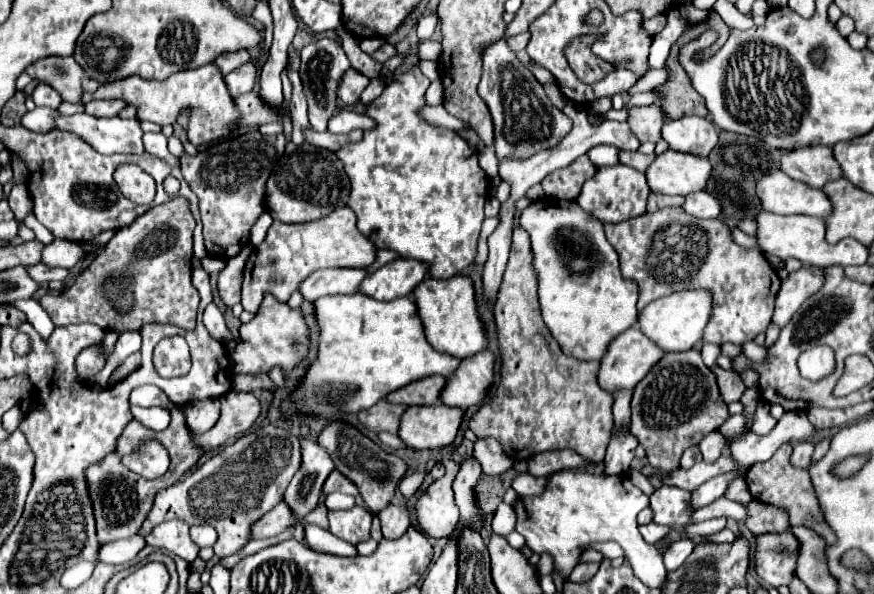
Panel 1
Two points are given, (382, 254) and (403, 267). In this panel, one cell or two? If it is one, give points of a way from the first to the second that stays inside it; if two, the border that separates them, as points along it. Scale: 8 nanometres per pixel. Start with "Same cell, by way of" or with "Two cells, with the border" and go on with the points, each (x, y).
Two cells, with the border (368, 274), (372, 274), (381, 266), (385, 266), (385, 264), (389, 264), (389, 262), (393, 262), (393, 260), (400, 257)

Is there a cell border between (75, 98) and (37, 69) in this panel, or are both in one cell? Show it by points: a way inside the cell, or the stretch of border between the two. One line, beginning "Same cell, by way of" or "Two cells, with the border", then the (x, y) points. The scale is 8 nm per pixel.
Same cell, by way of (66, 90)

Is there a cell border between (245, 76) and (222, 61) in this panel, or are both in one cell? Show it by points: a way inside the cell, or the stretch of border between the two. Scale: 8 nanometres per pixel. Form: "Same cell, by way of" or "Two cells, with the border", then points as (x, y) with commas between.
Two cells, with the border (224, 75), (227, 75), (229, 74), (229, 72), (232, 72), (233, 70), (236, 70), (237, 68), (244, 66), (247, 62), (252, 62)

